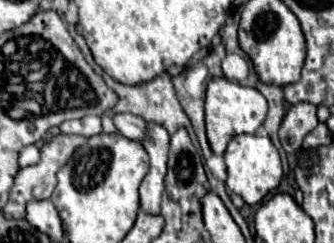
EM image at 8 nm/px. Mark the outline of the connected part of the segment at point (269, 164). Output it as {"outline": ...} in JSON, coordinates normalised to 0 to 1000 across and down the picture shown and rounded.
{"outline":[[[719,551],[707,560],[671,634],[677,683],[683,683],[683,741],[677,774],[701,798],[725,807],[737,840],[772,840],[790,823],[802,790],[814,790],[838,741],[844,741],[844,667],[826,601],[802,560],[766,560],[766,551]]]}

